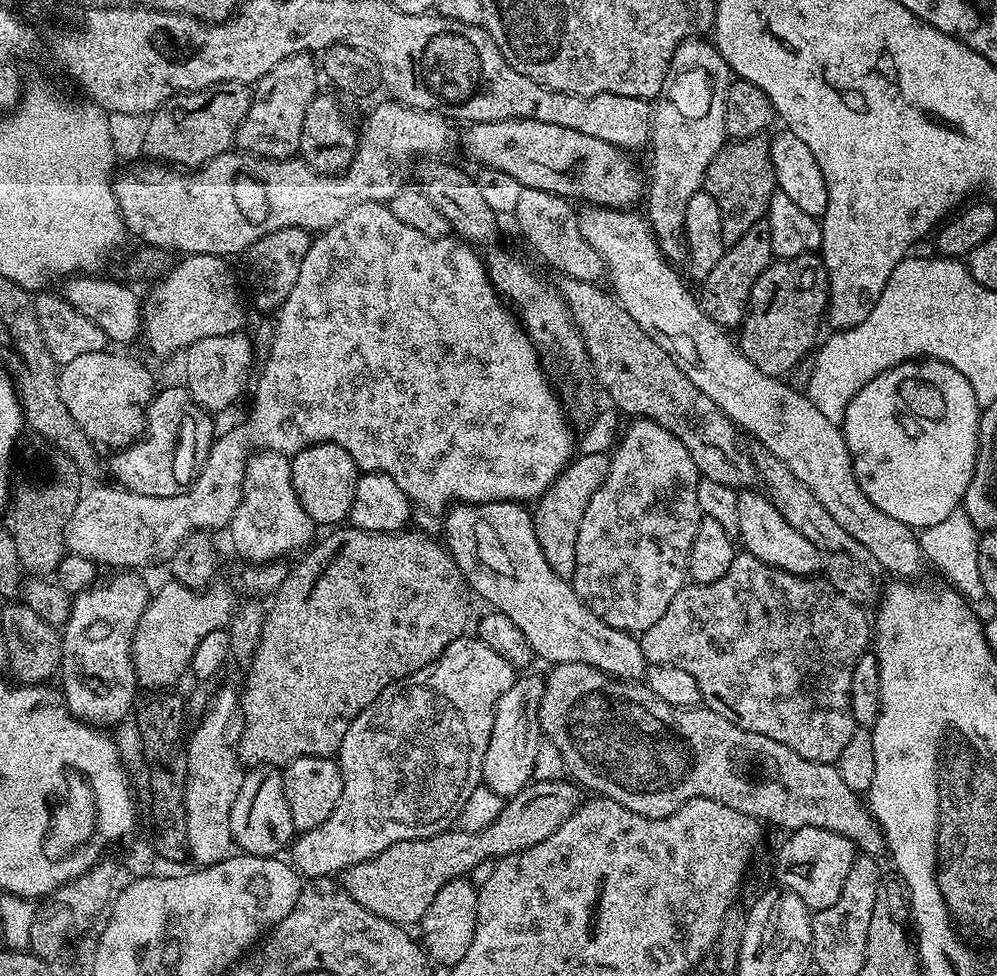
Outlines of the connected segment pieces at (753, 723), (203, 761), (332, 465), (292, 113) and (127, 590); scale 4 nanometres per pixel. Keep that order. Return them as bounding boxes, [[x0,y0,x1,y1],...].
[[639,551,870,764],[186,688,246,866],[290,444,358,525],[236,52,318,160],[59,570,150,726]]

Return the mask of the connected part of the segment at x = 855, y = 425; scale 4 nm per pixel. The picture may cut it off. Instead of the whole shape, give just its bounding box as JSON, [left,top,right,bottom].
[842,358,981,530]

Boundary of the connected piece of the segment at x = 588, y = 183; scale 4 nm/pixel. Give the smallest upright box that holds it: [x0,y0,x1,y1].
[464,120,642,208]

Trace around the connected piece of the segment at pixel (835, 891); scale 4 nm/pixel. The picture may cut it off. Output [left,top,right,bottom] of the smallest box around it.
[775,828,858,910]

